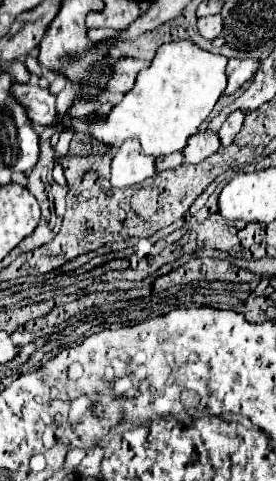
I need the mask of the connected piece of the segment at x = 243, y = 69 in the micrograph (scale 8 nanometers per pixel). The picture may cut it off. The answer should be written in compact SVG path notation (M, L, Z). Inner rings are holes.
M230 58L228 60L228 66L226 66L226 74L228 74L226 94L232 94L242 84L246 84L248 80L252 80L254 74L256 74L256 70L258 70L258 66L260 66L260 60L258 58L248 58L248 60Z

